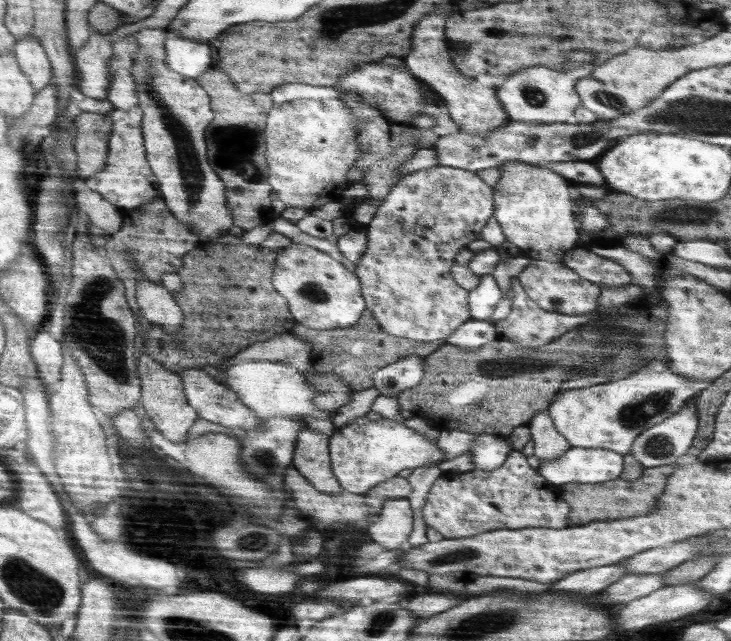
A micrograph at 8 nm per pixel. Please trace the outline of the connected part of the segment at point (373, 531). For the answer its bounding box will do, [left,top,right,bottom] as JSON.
[369,497,413,548]

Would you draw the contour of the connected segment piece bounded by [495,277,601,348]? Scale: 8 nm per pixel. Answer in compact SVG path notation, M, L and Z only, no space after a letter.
M514 277L510 283L514 291L512 312L510 312L508 317L504 318L504 320L498 320L495 323L495 330L499 338L507 338L510 342L514 342L514 344L520 344L520 346L525 346L526 348L538 348L552 342L576 326L582 326L582 324L596 322L596 320L601 319L601 314L596 312L596 310L593 313L584 315L564 315L556 312L547 312L539 308L537 304L528 297L527 292L522 288L517 277Z

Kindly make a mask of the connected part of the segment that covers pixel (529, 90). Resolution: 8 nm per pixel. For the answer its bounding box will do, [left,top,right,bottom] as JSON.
[495,49,594,123]

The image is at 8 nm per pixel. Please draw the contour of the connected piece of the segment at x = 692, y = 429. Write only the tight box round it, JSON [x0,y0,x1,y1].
[630,396,699,468]

